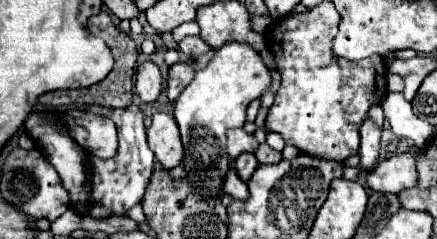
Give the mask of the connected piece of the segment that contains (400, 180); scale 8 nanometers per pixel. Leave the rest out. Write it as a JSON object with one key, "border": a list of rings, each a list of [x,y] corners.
{"border":[[[414,149],[392,155],[384,161],[380,161],[368,175],[368,185],[374,191],[380,193],[400,193],[418,181],[416,173],[416,157],[418,153]]]}

